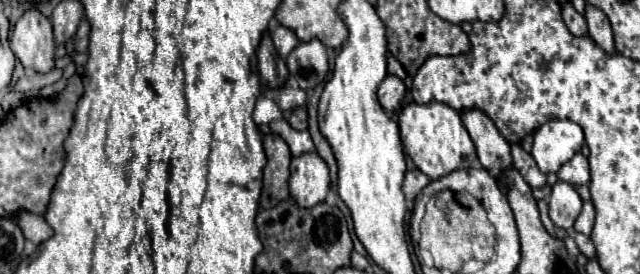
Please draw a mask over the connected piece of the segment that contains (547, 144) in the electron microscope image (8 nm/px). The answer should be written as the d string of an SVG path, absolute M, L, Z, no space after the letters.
M550 119L534 131L532 159L542 173L558 173L558 169L580 151L584 133L574 121Z

